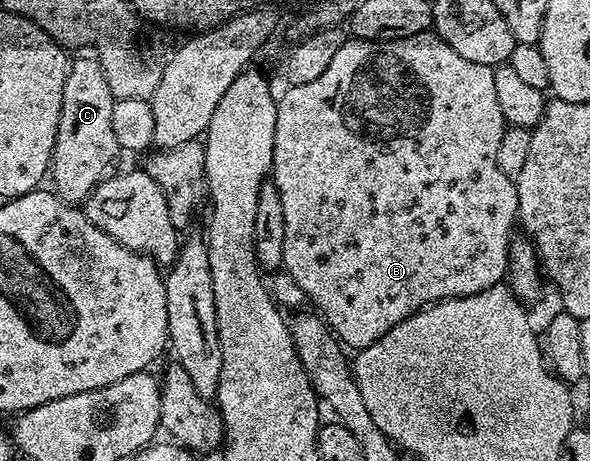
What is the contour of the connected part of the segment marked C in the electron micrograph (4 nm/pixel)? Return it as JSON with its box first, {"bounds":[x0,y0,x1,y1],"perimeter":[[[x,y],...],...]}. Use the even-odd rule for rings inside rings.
{"bounds":[50,55,121,206],"perimeter":[[[95,55],[80,56],[71,61],[66,74],[66,82],[62,86],[62,110],[58,118],[58,134],[52,147],[52,163],[50,180],[53,180],[54,191],[61,200],[73,206],[79,205],[101,180],[105,179],[108,167],[121,155],[118,138],[114,138],[114,130],[110,123],[110,114],[114,114],[114,101],[110,94],[110,86],[106,74],[102,70]]]}

